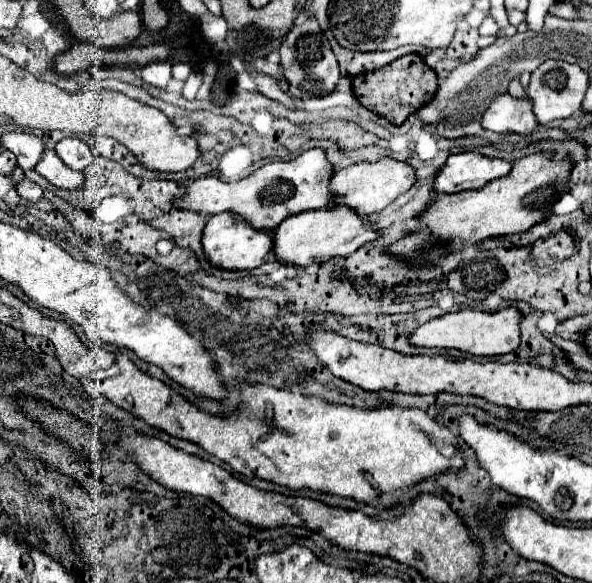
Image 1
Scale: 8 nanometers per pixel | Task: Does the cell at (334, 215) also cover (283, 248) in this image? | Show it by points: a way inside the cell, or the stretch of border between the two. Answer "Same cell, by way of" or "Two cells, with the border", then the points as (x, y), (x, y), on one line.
Same cell, by way of (308, 231)

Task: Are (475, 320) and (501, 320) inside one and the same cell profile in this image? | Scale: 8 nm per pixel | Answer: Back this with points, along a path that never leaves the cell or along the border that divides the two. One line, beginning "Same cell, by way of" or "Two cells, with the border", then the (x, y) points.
Same cell, by way of (488, 321)

